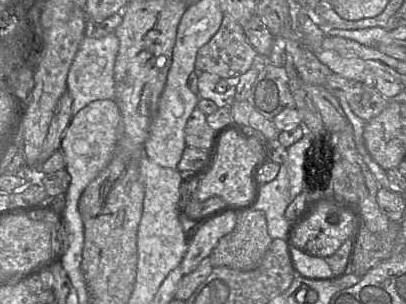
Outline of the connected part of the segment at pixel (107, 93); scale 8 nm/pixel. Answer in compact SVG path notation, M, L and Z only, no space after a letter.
M114 32L102 38L85 37L70 66L67 90L72 96L72 117L96 100L115 100L114 66L119 50L119 39Z

